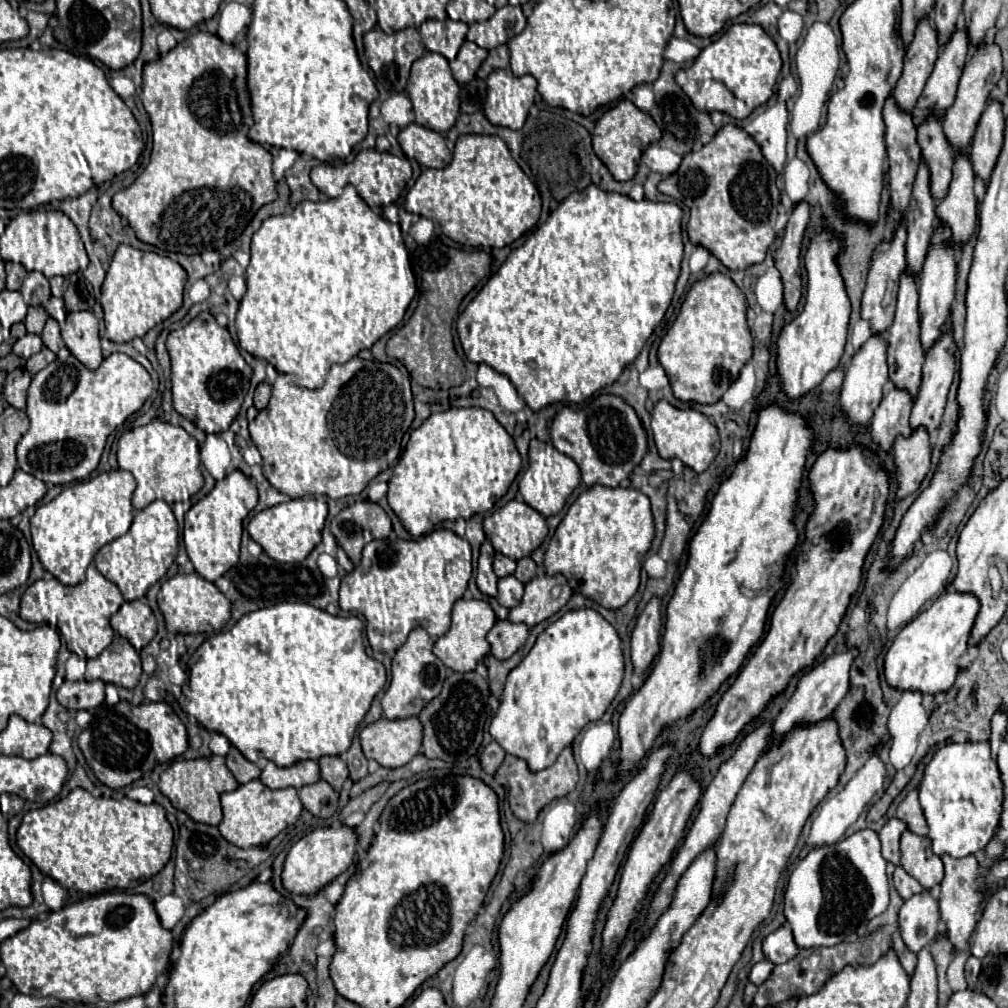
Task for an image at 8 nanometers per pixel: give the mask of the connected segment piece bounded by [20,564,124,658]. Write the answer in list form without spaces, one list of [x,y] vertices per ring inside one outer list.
[[[94,564],[86,570],[86,580],[76,586],[64,586],[56,578],[52,580],[36,580],[26,588],[20,602],[20,616],[31,623],[47,623],[64,636],[70,652],[82,658],[96,658],[114,638],[114,630],[110,626],[110,616],[118,612],[124,604],[122,592],[116,584],[106,580]]]

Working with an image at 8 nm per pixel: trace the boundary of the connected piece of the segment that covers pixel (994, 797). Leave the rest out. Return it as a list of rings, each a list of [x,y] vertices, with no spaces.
[[[988,742],[946,744],[926,766],[920,782],[920,804],[928,820],[934,854],[962,858],[982,850],[1000,822],[1002,814],[1002,780],[996,762],[990,756]]]

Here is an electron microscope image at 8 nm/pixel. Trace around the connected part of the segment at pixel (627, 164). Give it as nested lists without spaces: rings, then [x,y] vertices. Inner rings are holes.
[[[622,98],[616,106],[606,110],[602,118],[596,122],[596,128],[592,132],[592,146],[596,156],[610,168],[616,180],[632,180],[636,174],[636,164],[642,156],[642,150],[650,146],[652,142],[658,142],[662,132],[658,130],[656,122],[642,110],[638,110],[630,100]]]

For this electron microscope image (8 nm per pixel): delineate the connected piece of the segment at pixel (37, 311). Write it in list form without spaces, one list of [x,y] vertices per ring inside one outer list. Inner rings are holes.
[[[30,306],[28,314],[24,318],[24,324],[26,324],[28,332],[40,334],[42,328],[44,328],[44,324],[46,324],[46,320],[48,320],[48,314],[46,314],[46,310],[42,306]]]

